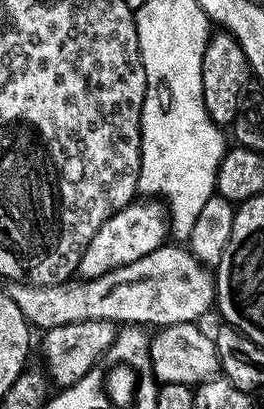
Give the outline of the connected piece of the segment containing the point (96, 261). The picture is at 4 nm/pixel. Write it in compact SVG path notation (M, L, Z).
M146 199L143 205L131 203L122 208L119 213L112 215L92 235L92 243L84 251L84 255L78 264L77 276L85 279L99 277L116 267L124 267L136 259L144 259L152 251L156 251L168 241L168 214L166 206L161 200Z

